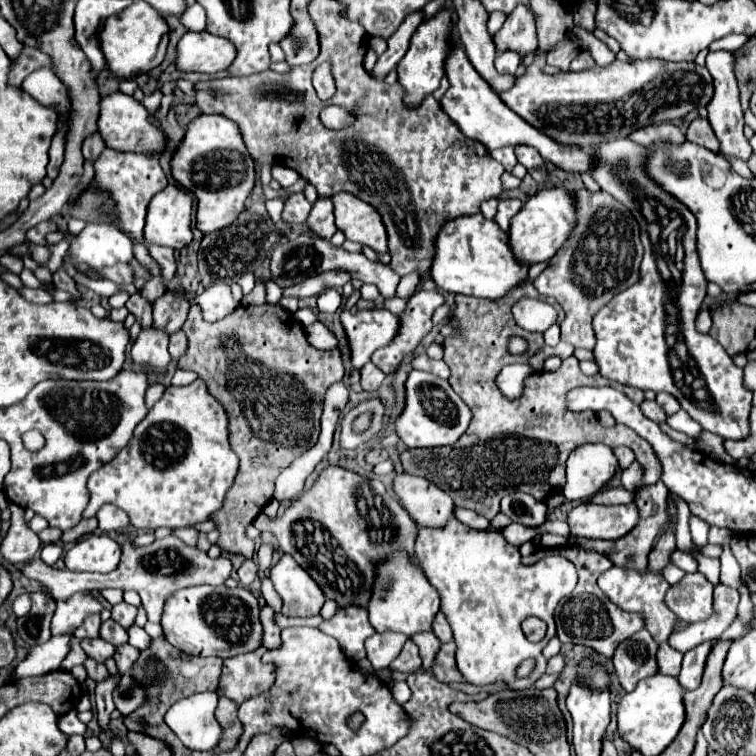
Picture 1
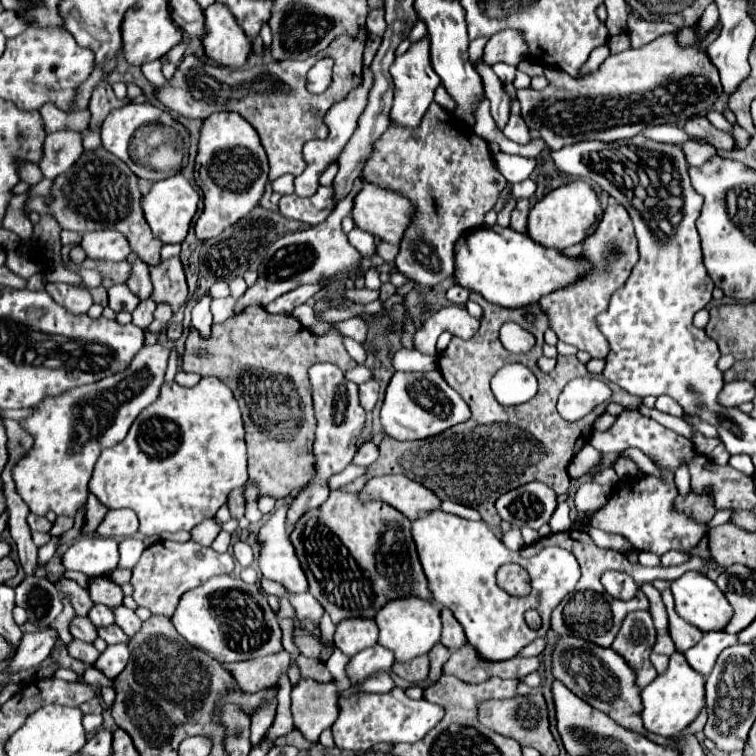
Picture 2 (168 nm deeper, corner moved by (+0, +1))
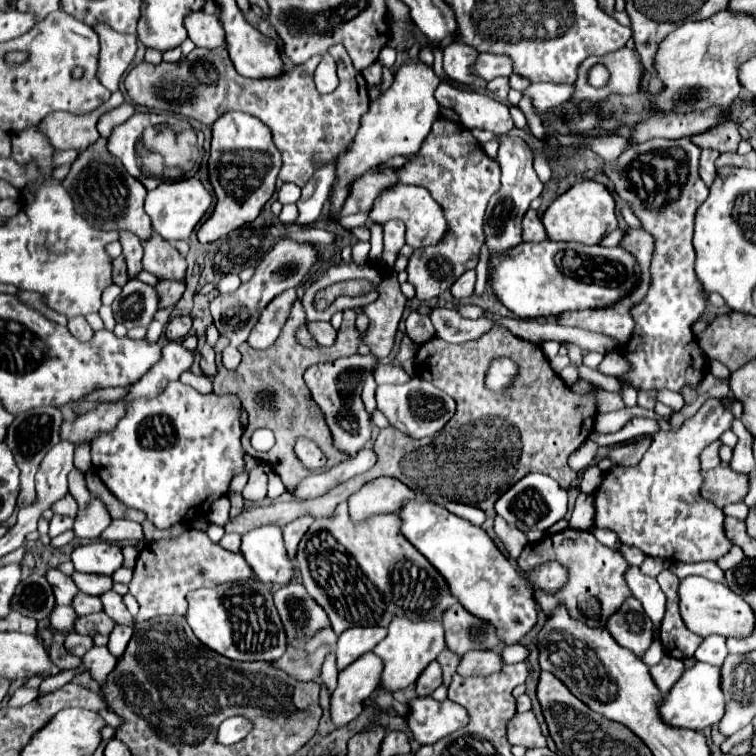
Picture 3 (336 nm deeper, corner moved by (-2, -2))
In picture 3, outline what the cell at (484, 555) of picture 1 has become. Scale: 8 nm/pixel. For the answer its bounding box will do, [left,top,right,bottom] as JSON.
[399,499,567,645]

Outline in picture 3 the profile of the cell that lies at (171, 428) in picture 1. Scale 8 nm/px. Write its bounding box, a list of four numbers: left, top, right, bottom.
[91,381,245,529]

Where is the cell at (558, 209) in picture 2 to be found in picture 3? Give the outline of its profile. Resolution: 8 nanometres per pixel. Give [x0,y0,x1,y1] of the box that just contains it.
[543,181,617,245]

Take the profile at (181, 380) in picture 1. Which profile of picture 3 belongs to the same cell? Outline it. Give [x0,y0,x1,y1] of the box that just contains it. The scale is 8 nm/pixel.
[181,371,213,393]

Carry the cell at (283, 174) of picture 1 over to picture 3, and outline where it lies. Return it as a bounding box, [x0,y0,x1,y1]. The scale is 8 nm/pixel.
[277,183,301,205]

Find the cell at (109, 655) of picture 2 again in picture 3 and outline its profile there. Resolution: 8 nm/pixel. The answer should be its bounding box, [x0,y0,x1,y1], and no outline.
[109,625,133,659]

